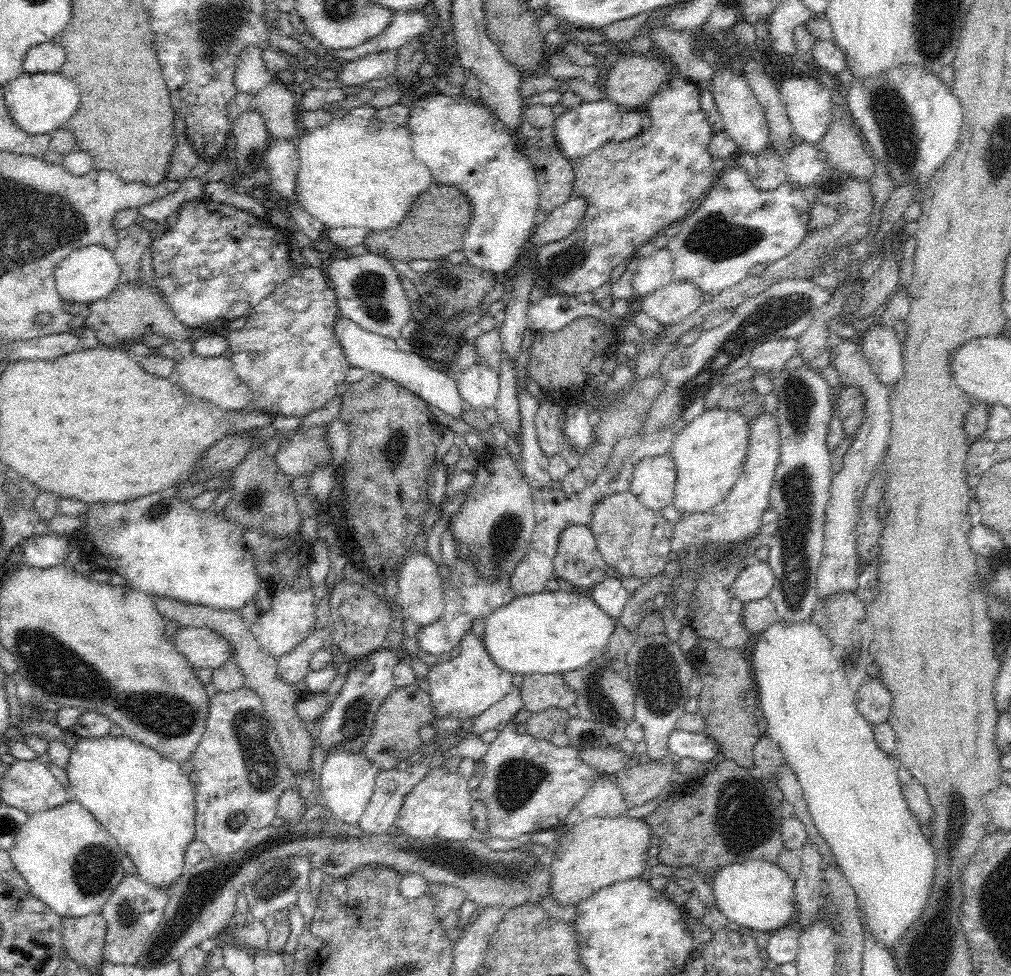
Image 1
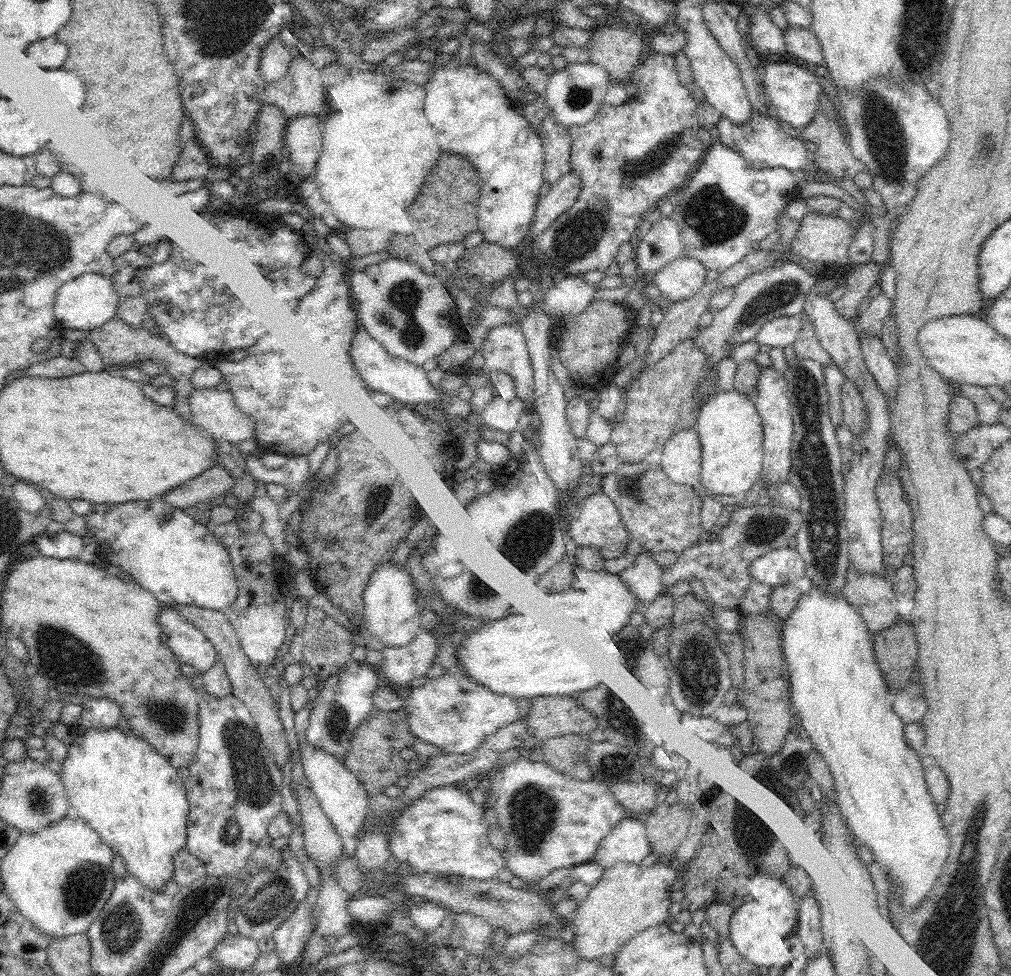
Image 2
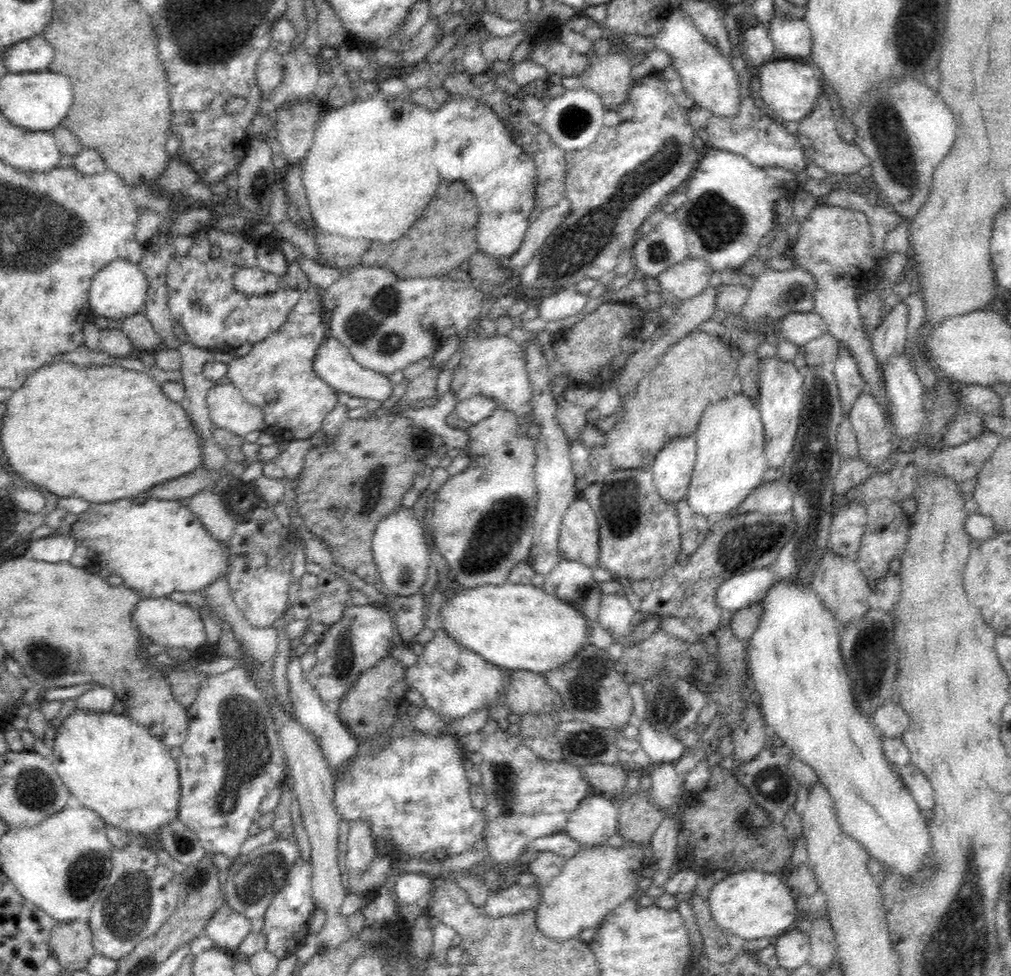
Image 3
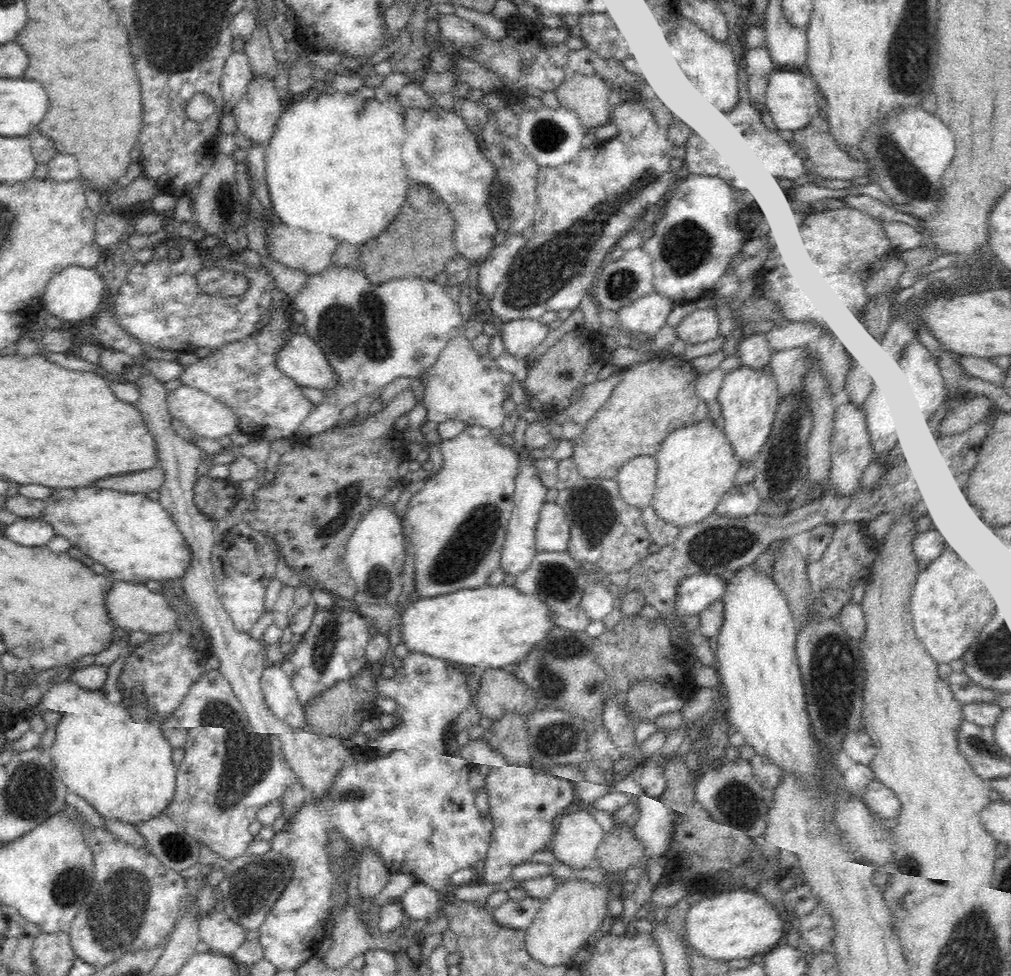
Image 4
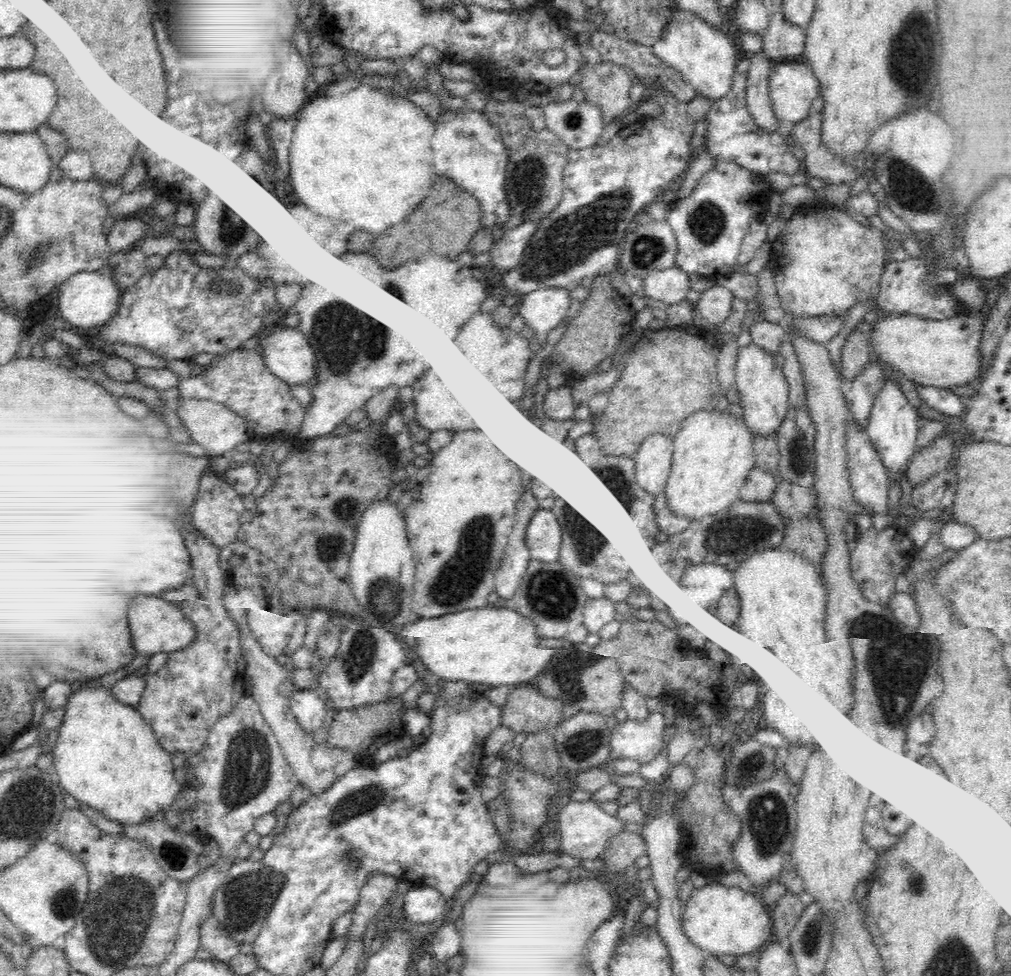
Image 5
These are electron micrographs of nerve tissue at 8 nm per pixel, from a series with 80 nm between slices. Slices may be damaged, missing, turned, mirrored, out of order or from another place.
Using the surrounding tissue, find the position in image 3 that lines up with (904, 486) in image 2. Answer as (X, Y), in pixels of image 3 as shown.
(901, 488)

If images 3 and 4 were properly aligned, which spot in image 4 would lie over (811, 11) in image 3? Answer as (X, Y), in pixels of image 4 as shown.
(810, 23)

